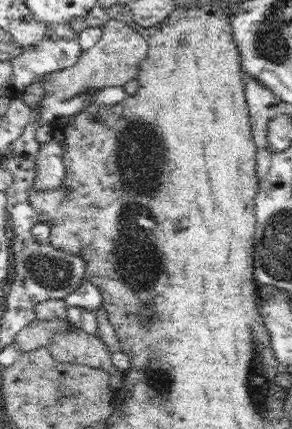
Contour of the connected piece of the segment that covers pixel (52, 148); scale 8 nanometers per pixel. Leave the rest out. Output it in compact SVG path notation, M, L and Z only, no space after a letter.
M52 140L42 144L36 156L36 178L33 187L37 190L57 189L66 176L63 153L59 142Z

